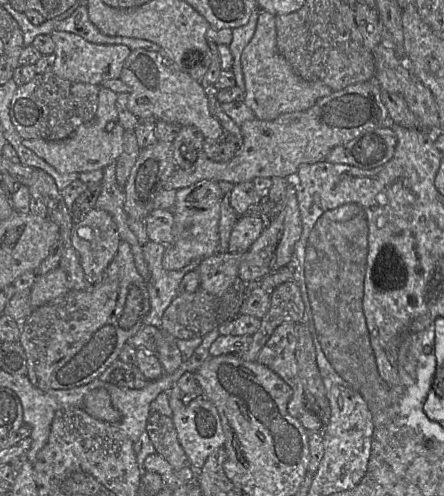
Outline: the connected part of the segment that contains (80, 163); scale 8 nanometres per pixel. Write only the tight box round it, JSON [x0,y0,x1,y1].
[23,87,125,173]

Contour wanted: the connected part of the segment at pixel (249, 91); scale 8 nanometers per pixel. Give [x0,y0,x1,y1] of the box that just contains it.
[242,10,333,120]

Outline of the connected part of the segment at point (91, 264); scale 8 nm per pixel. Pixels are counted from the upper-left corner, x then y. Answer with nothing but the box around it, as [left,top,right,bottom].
[72,209,121,283]

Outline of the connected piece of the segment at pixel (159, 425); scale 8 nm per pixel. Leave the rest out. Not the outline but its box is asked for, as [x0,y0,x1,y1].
[146,408,190,471]

